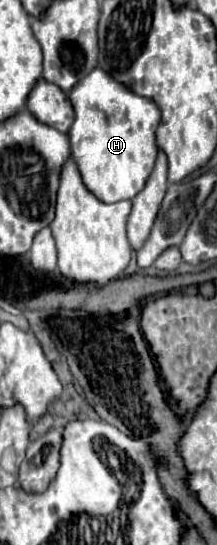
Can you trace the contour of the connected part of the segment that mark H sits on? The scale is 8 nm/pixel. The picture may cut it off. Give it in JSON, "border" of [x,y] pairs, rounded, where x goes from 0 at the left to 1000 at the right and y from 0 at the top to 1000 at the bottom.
{"border":[[[456,123],[327,163],[318,182],[346,200],[346,222],[309,251],[392,343],[484,372],[613,365],[668,343],[714,303],[714,237],[742,218],[724,193],[613,171]]]}

